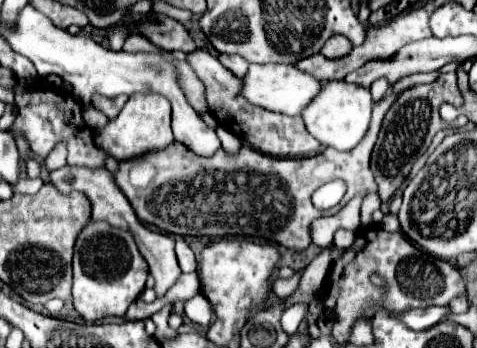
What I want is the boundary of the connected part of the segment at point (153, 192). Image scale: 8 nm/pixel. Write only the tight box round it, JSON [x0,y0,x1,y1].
[114,93,396,249]

